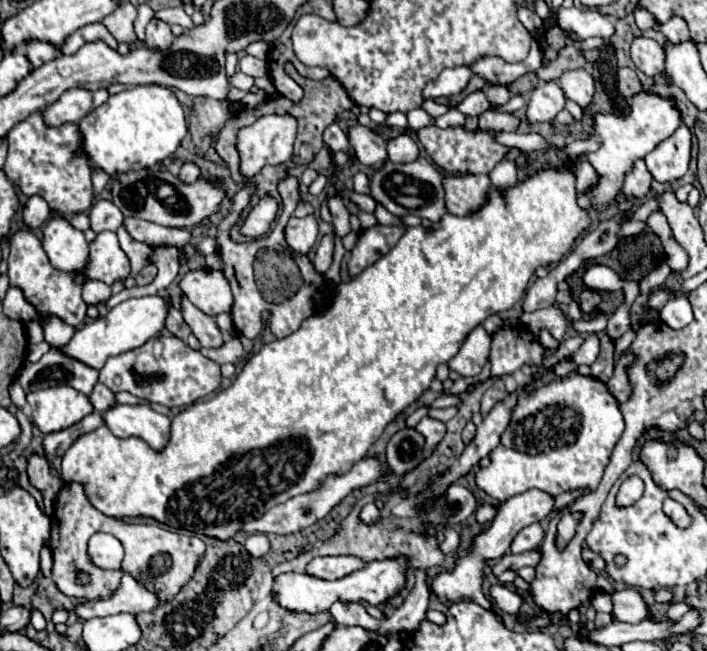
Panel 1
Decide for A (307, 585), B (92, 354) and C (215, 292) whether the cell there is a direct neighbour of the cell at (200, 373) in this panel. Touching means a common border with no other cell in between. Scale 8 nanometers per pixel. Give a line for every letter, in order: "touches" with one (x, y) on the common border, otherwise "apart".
A: apart
B: touches (125, 351)
C: apart

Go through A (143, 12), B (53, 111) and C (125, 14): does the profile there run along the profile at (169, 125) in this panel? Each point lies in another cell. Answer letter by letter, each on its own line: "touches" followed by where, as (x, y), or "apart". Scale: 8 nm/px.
A: apart
B: touches (83, 116)
C: apart

